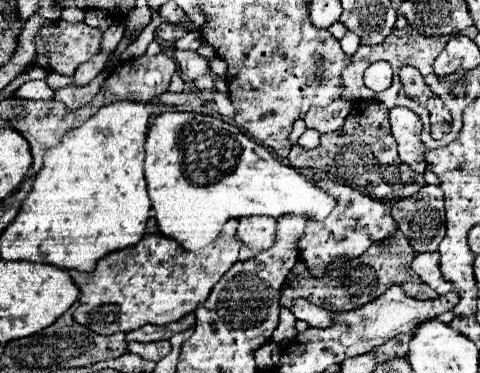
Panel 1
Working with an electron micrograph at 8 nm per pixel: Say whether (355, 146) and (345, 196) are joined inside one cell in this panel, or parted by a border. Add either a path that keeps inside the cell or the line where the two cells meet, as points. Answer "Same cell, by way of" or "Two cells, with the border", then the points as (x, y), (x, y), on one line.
Two cells, with the border (327, 176), (329, 179), (334, 179), (336, 182), (344, 184), (344, 186), (351, 186), (368, 193), (368, 196), (376, 200), (390, 202)

